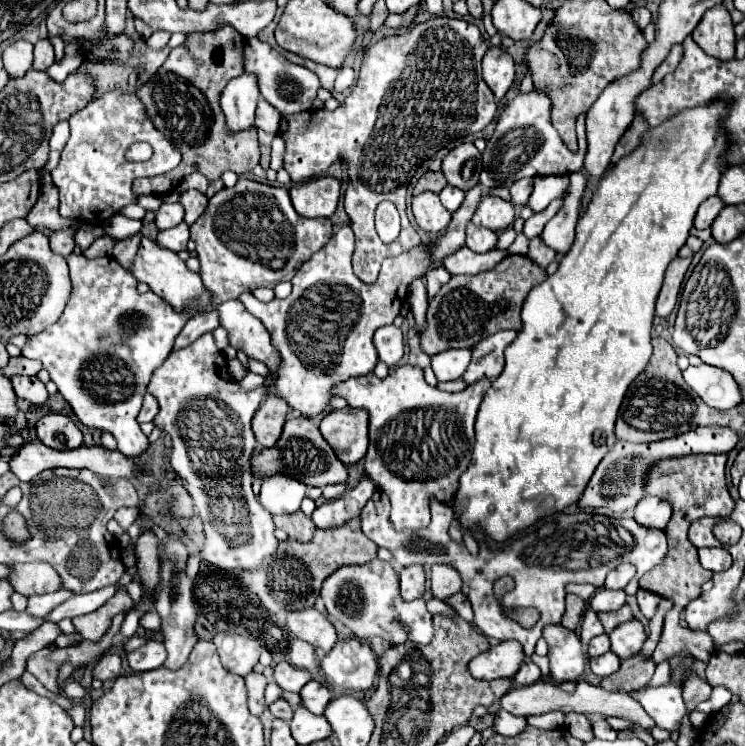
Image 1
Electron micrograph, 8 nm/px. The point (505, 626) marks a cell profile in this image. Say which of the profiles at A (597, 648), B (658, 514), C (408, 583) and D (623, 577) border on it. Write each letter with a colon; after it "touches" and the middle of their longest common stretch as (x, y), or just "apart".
A: apart
B: touches (645, 525)
C: touches (411, 565)
D: touches (616, 566)

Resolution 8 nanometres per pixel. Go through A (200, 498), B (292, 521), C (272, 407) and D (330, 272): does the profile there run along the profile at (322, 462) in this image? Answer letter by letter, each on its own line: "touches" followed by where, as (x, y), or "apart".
A: touches (250, 464)
B: apart
C: touches (280, 434)
D: touches (305, 416)

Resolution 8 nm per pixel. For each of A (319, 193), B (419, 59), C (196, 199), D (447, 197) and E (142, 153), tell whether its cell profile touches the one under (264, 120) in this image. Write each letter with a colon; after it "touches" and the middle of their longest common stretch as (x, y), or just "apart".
A: apart
B: touches (279, 124)
C: apart
D: apart
E: apart

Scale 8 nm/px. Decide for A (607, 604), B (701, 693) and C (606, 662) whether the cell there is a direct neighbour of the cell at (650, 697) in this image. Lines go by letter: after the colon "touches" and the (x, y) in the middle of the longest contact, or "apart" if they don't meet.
A: apart
B: touches (684, 700)
C: apart

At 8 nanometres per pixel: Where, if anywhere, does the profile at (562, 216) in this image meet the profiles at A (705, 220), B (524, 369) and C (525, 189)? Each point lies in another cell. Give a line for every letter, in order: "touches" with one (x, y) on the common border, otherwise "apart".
A: apart
B: touches (574, 236)
C: apart

